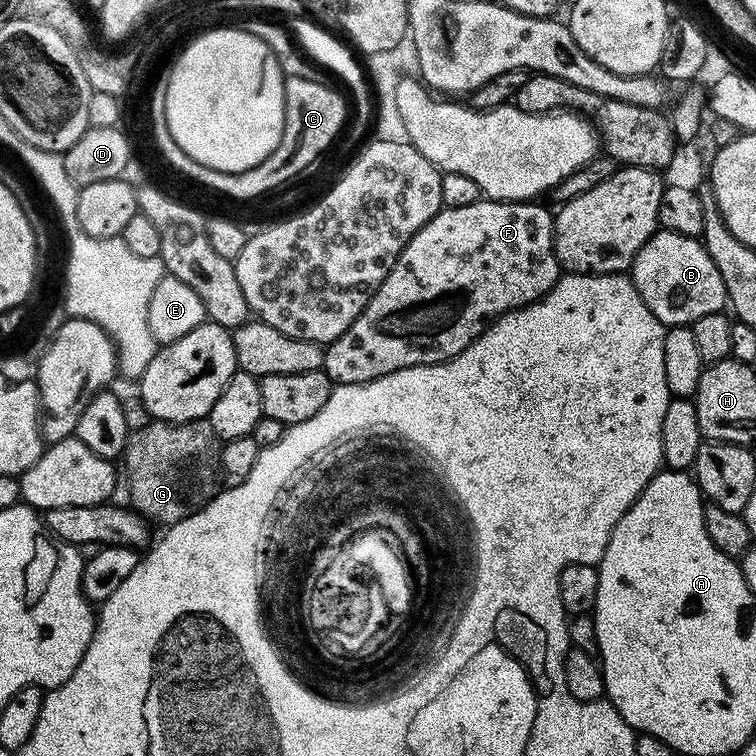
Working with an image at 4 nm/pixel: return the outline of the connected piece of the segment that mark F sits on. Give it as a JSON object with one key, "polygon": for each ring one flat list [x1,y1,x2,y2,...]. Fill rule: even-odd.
{"polygon":[[482,198,470,206,443,207,437,216,430,218,430,222,426,222,426,226,422,226,422,230,418,230,418,234,414,234,414,238,410,238,410,242,406,242,406,246,394,262,390,274,386,274,386,282,382,282,382,286,378,286,378,290,372,295,370,302,366,302,362,314,358,314,358,318,354,318,354,322,346,330,346,334,342,334,324,348,322,371,332,380,333,385,365,384,374,382,386,374,394,374,403,368,446,362,450,358,462,354,466,350,466,346,470,346,470,342,479,338,488,329,489,324,494,323,502,314,543,298,560,281,561,275,562,269,554,250,554,212,551,207,543,208,540,202,527,200,489,200,487,198]]}

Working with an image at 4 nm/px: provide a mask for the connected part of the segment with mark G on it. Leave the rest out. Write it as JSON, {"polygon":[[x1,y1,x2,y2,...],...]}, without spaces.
{"polygon":[[205,418,181,424,167,424,164,420,152,420,142,430,129,432,122,457,122,476,128,479,128,496,131,507,153,525,176,524,182,518,205,508,221,487,220,449,222,441,214,434,214,426]]}

